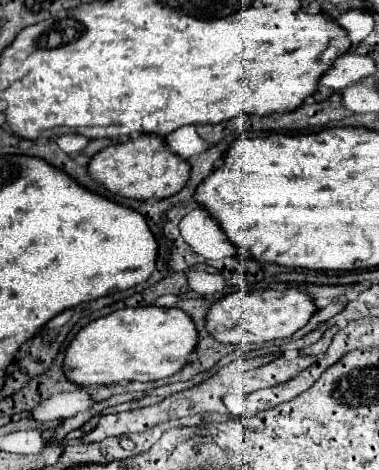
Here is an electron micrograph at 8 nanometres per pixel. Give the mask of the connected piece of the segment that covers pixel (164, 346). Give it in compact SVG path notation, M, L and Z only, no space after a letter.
M123 308L103 316L77 332L65 354L65 374L81 386L119 384L119 382L155 382L169 378L189 364L199 342L193 318L181 308Z

